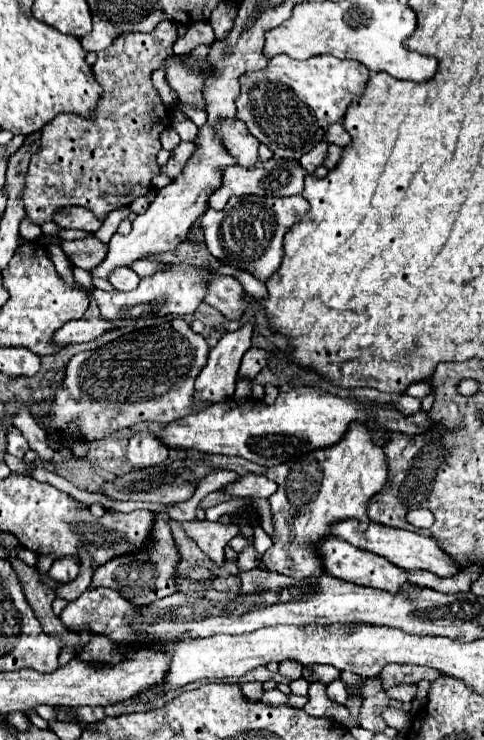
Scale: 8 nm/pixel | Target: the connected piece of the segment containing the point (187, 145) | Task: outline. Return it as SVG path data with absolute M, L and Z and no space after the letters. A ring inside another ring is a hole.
M180 142L180 144L172 150L172 156L170 156L168 164L162 168L162 174L168 174L170 178L180 176L180 170L184 168L186 160L192 156L192 150L194 150L194 144L192 144L192 142Z

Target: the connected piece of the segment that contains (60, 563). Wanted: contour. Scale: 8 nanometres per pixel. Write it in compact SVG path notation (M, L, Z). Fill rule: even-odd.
M64 556L64 558L58 558L54 560L52 568L50 568L50 578L56 580L56 582L68 582L68 580L74 580L78 576L78 560L74 556Z

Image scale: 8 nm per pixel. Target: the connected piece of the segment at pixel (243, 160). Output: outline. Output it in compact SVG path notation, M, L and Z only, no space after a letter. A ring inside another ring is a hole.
M228 120L216 126L224 146L232 156L236 156L240 166L254 166L258 162L258 146L260 142L248 132L244 122Z

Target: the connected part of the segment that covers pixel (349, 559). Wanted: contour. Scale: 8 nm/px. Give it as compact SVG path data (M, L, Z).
M330 536L324 542L318 544L318 550L322 554L322 562L324 562L324 570L334 576L340 578L344 582L354 582L358 586L370 586L370 588L378 588L378 590L386 590L390 594L398 594L404 586L410 584L408 574L404 570L400 570L398 566L394 566L392 562L388 562L382 556L376 556L372 552L360 550L348 542L344 542L342 538Z

